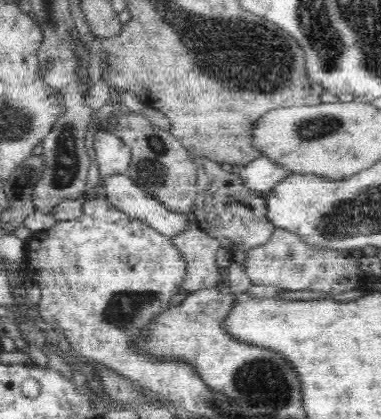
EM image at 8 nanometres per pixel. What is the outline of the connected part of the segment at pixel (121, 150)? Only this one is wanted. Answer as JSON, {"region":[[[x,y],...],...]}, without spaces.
{"region":[[[107,130],[97,131],[93,147],[101,181],[124,174],[130,164],[130,149],[115,134]]]}

